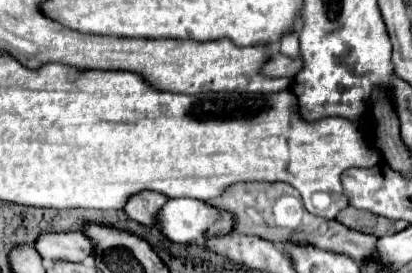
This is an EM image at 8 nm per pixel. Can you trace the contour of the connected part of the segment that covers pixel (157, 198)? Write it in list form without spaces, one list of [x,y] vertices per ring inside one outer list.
[[[141,191],[141,195],[133,195],[133,199],[129,199],[125,211],[131,219],[139,221],[141,225],[155,227],[157,215],[165,203],[165,195],[157,195],[157,191]]]

